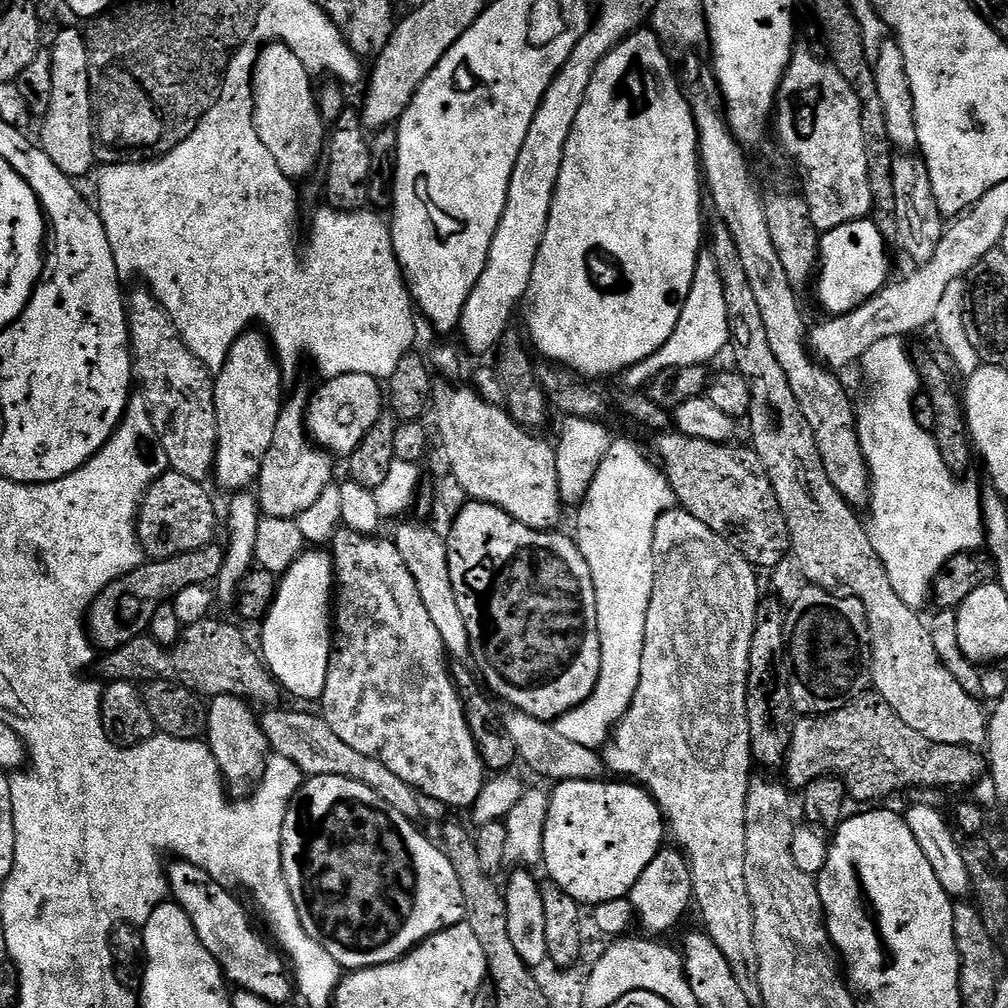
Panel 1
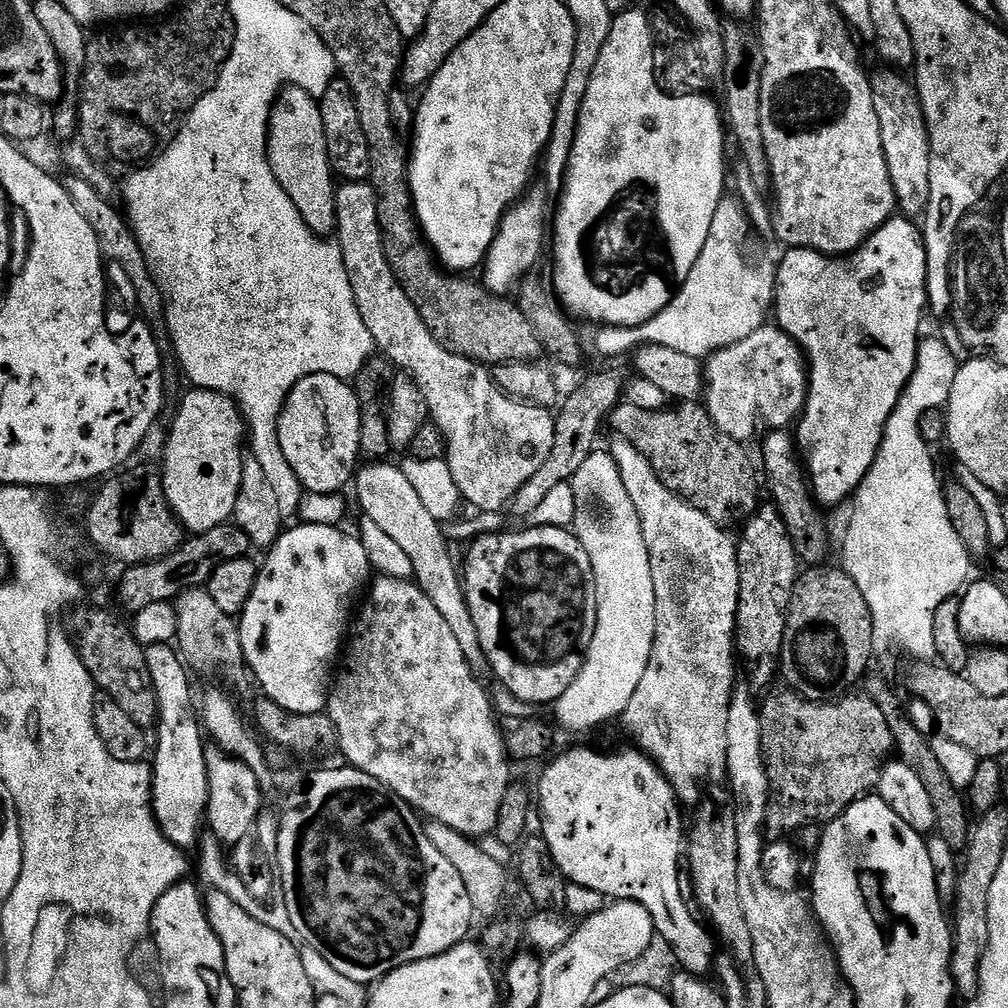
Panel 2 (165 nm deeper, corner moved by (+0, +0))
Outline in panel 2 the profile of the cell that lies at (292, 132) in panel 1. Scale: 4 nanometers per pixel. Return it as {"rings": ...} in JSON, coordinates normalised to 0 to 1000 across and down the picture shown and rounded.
{"rings":[[[292,85],[283,87],[274,96],[266,118],[266,160],[268,169],[272,169],[272,177],[276,177],[276,185],[280,185],[288,200],[296,204],[300,220],[304,220],[313,234],[328,235],[334,229],[335,183],[323,149],[323,129],[319,125],[319,109],[314,96]]]}

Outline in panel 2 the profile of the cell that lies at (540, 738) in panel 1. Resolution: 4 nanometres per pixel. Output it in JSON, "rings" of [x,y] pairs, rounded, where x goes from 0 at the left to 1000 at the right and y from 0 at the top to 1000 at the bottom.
{"rings":[[[389,458],[362,459],[352,470],[352,482],[353,492],[357,495],[357,504],[361,507],[360,511],[364,515],[375,518],[375,522],[379,522],[379,526],[383,526],[383,530],[387,530],[387,534],[391,534],[391,538],[395,538],[395,542],[399,542],[399,547],[406,552],[412,578],[416,579],[423,589],[423,593],[427,593],[427,597],[431,597],[435,609],[438,609],[440,616],[446,620],[446,625],[450,629],[450,633],[454,633],[454,641],[458,641],[458,649],[462,651],[462,657],[468,662],[468,666],[473,669],[483,668],[485,666],[484,654],[478,645],[478,637],[474,637],[474,625],[470,622],[470,613],[466,609],[466,601],[460,592],[460,581],[457,568],[454,566],[454,560],[448,557],[448,548],[444,545],[445,533],[442,531],[438,517],[431,515],[423,507],[423,501],[415,495],[415,490],[411,486],[411,482],[407,482],[400,463],[393,461],[392,464]]]}

